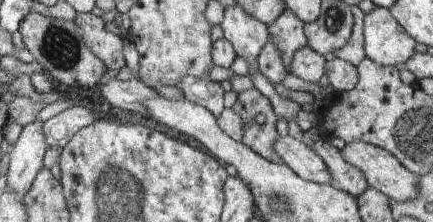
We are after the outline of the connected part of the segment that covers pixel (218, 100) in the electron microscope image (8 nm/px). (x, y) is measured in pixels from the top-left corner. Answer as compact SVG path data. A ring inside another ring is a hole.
M188 76L177 87L182 89L186 100L207 107L216 118L224 111L225 91L218 81Z

